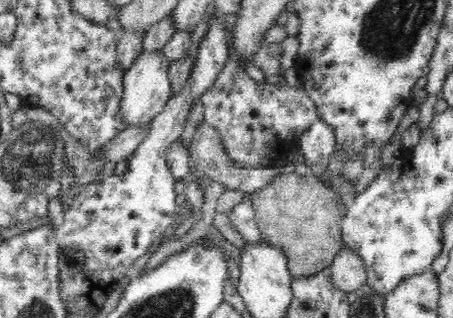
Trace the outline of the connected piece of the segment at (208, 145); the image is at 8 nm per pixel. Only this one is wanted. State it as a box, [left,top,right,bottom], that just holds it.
[190,121,282,193]

